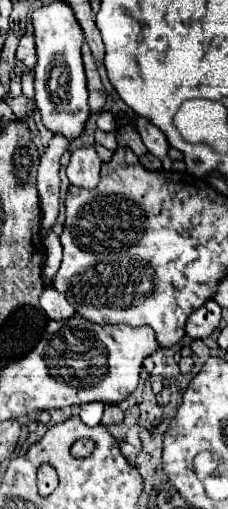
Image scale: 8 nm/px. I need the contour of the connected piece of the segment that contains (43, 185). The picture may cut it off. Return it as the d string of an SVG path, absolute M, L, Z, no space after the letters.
M52 137L46 153L40 157L36 185L42 209L42 235L50 231L58 219L58 191L60 191L58 169L60 169L60 155L66 149L68 145L66 141L62 141L62 137Z

